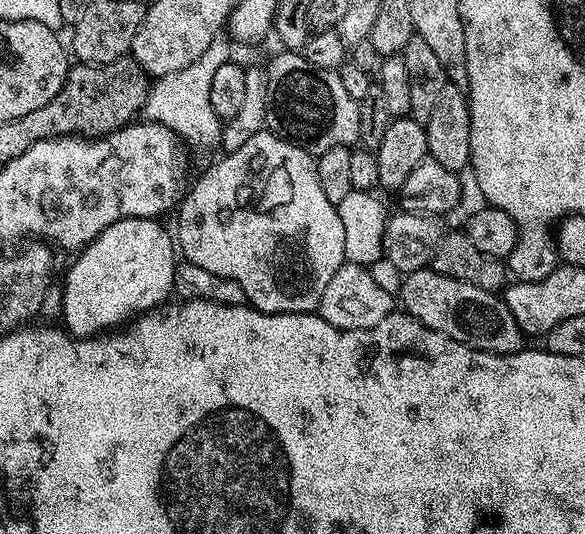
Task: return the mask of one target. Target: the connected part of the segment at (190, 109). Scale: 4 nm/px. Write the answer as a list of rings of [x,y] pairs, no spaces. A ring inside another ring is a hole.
[[[219,42],[212,43],[210,49],[206,49],[206,53],[202,53],[202,57],[198,57],[198,61],[194,61],[194,65],[186,65],[186,69],[178,69],[178,73],[170,73],[169,75],[161,75],[149,86],[148,99],[144,103],[142,112],[145,120],[160,123],[166,129],[170,129],[172,134],[184,139],[192,147],[216,147],[220,141],[220,133],[222,130],[222,121],[214,113],[213,106],[210,105],[210,85],[213,82],[214,73],[222,65],[230,62],[230,55],[224,47],[220,47]]]

